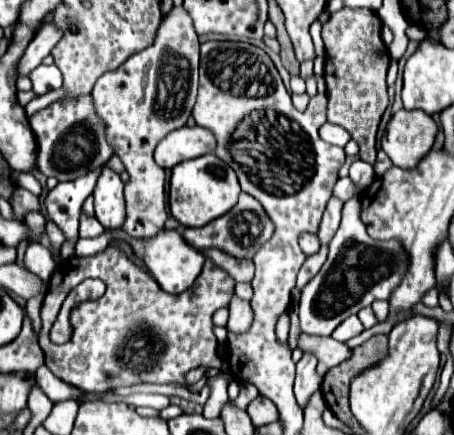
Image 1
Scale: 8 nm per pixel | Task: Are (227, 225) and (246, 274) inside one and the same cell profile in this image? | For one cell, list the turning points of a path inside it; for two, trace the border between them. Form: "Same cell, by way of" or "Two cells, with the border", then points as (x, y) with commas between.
Two cells, with the border (203, 251), (217, 248), (226, 252), (226, 254), (230, 254), (230, 256), (234, 256), (234, 258), (253, 259)

